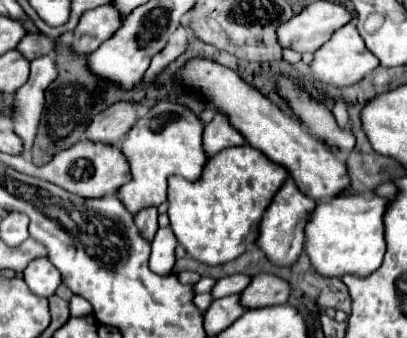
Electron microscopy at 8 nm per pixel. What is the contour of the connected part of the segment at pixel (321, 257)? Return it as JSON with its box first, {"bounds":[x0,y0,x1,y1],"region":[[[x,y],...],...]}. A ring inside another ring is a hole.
{"bounds":[305,194,389,276],"region":[[[363,194],[335,196],[331,202],[317,202],[317,208],[305,226],[305,250],[311,258],[313,268],[323,276],[365,276],[375,272],[385,256],[383,214],[387,206],[389,200],[377,194],[371,194],[369,198]]]}

